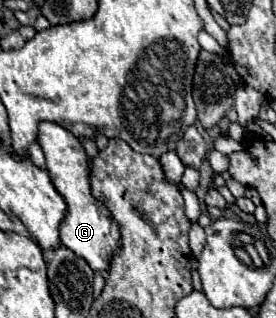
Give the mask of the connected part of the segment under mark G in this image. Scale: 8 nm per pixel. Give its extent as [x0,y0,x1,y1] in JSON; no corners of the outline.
[38,122,120,270]

